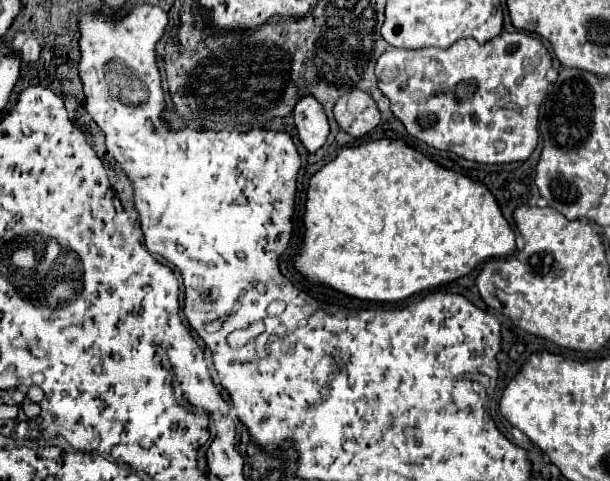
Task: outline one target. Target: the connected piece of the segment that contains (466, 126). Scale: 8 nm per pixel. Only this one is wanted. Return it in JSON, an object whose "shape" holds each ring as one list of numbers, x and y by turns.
{"shape":[[502,32,500,36,492,38,486,44,478,44,474,38,460,38,454,42,454,46,440,50,440,48,418,48,418,50,388,50,384,52,378,62,376,62,376,76,378,76,378,88,390,98,390,110,394,112,396,118,402,120,402,124,406,126,406,130,416,136,418,140,426,142,432,148,438,150,448,150,454,152,466,160,474,160,474,162,482,162,482,164,508,164,508,162,524,162,528,160,528,156,534,152,536,144,538,144,538,114,540,114,540,106,542,100,546,96,546,88,550,86,546,72,552,68,552,56,548,54,546,46,538,40,532,38,530,34,524,32]]}

